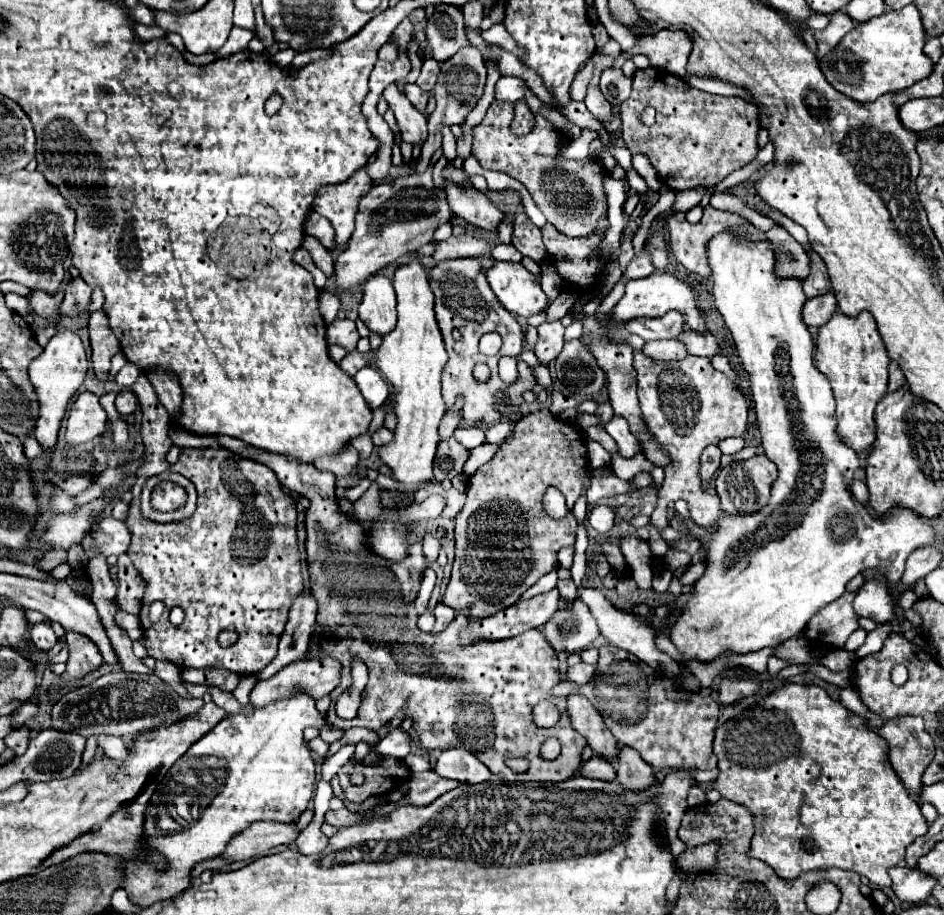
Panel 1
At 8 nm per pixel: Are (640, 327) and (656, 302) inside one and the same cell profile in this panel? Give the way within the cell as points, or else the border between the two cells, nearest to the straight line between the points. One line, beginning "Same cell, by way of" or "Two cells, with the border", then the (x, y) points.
Two cells, with the border (626, 326), (633, 319), (659, 318), (675, 310), (680, 311), (680, 314), (685, 316), (687, 330)

